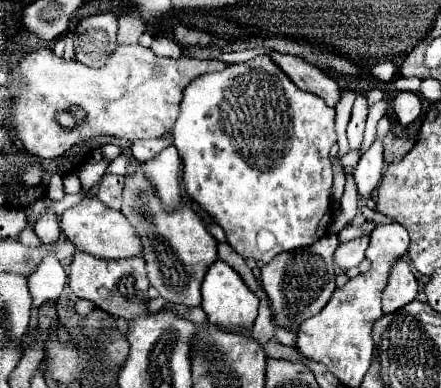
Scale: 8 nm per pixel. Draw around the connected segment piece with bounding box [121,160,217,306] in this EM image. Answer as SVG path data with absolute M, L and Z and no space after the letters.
M139 160L135 164L135 172L125 174L121 214L139 232L143 258L147 266L147 278L151 286L157 288L167 302L183 306L199 306L201 280L207 268L217 260L217 240L209 234L205 220L197 216L187 204L181 204L175 210L167 210L159 202L159 196L153 192L151 180L145 178L143 162Z

